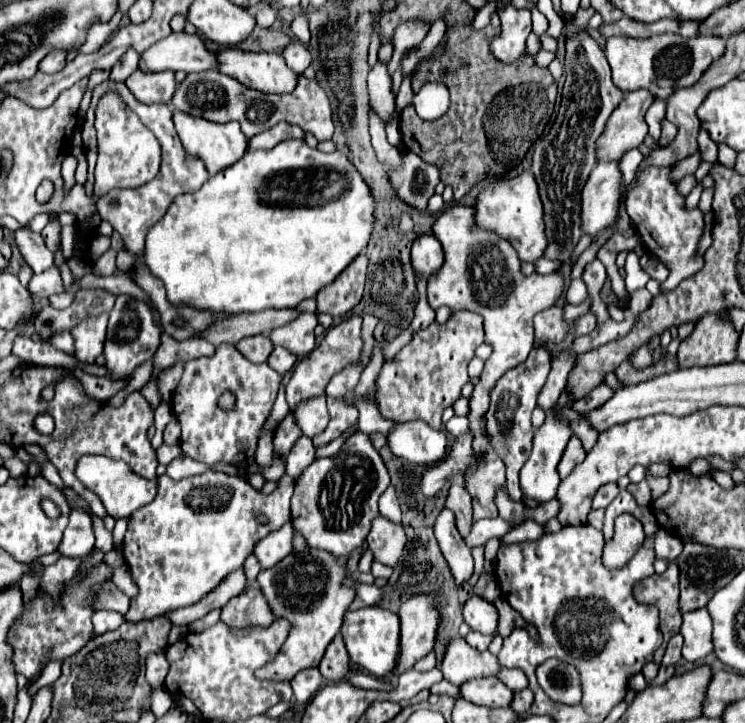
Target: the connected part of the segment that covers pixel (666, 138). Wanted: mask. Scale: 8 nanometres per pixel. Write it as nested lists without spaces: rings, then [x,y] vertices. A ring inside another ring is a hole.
[[[663,120],[663,132],[661,132],[661,138],[659,138],[659,144],[661,144],[661,146],[669,146],[669,144],[671,144],[673,140],[675,140],[675,134],[677,134],[675,126],[673,126],[671,122]]]

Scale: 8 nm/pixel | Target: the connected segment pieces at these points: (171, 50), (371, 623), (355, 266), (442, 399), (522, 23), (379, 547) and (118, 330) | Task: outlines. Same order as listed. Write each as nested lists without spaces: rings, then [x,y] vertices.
[[[173,32],[141,54],[139,68],[147,72],[199,72],[217,68],[217,62],[215,54],[203,46],[197,34],[189,36],[185,32]]]
[[[367,606],[361,610],[347,610],[341,636],[349,650],[349,656],[355,664],[367,668],[373,676],[389,676],[395,668],[399,654],[399,616],[381,606]]]
[[[361,252],[345,270],[335,278],[333,284],[327,284],[317,294],[317,312],[329,312],[339,318],[345,316],[355,304],[359,304],[365,288],[367,256]]]
[[[455,312],[449,322],[433,322],[431,326],[415,332],[413,340],[397,352],[393,360],[383,364],[383,370],[375,380],[373,398],[381,416],[395,422],[423,420],[431,428],[441,430],[441,414],[447,406],[453,406],[461,396],[461,388],[469,382],[467,364],[483,340],[483,320],[475,312]]]
[[[509,4],[499,12],[499,18],[501,18],[501,32],[489,42],[489,48],[497,60],[511,64],[525,54],[525,40],[531,32],[531,10],[515,8]]]
[[[377,516],[371,522],[371,532],[367,536],[367,542],[377,562],[395,566],[403,554],[403,542],[407,542],[407,538],[403,526],[391,522],[385,516]]]
[[[117,296],[115,308],[109,314],[109,328],[107,328],[107,340],[105,340],[105,348],[103,348],[103,356],[105,356],[105,368],[113,374],[115,380],[129,376],[139,364],[143,364],[145,360],[151,360],[153,354],[159,348],[159,328],[155,326],[153,314],[149,310],[149,306],[141,300],[135,300],[133,296]]]

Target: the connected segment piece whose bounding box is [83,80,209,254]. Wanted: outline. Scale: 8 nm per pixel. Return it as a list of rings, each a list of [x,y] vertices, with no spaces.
[[[105,80],[103,84],[95,86],[93,90],[93,98],[91,98],[91,106],[85,114],[85,122],[83,122],[83,146],[85,146],[85,154],[87,154],[87,162],[89,162],[89,178],[93,178],[93,166],[95,166],[95,160],[97,160],[97,140],[95,140],[95,106],[99,102],[99,96],[103,96],[107,90],[117,90],[123,100],[131,106],[131,110],[139,116],[141,124],[145,124],[153,134],[155,138],[159,140],[161,144],[161,168],[159,168],[159,174],[139,186],[139,188],[129,188],[129,190],[113,190],[109,192],[107,196],[99,198],[97,202],[97,212],[101,214],[103,220],[109,220],[113,230],[121,234],[121,238],[125,240],[125,248],[133,254],[141,254],[143,252],[143,246],[145,246],[145,236],[149,232],[149,228],[163,218],[163,214],[167,212],[169,204],[173,202],[175,196],[179,194],[185,194],[185,192],[195,192],[203,186],[203,182],[209,178],[203,162],[195,156],[189,156],[185,152],[185,148],[181,146],[181,140],[175,132],[175,126],[173,126],[173,120],[171,120],[171,110],[167,104],[141,104],[139,100],[135,100],[135,96],[127,90],[125,82],[115,82],[115,80]]]

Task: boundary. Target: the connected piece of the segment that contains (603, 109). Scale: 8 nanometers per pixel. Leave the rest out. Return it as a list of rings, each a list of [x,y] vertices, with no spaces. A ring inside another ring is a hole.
[[[565,16],[563,20],[569,28],[563,100],[549,134],[533,144],[531,166],[543,202],[547,234],[547,248],[543,258],[547,260],[571,258],[573,248],[581,238],[581,190],[589,178],[589,172],[597,164],[597,140],[605,132],[605,124],[611,112],[623,100],[623,90],[613,84],[611,70],[603,58],[601,46],[587,32],[575,26],[573,16]]]

